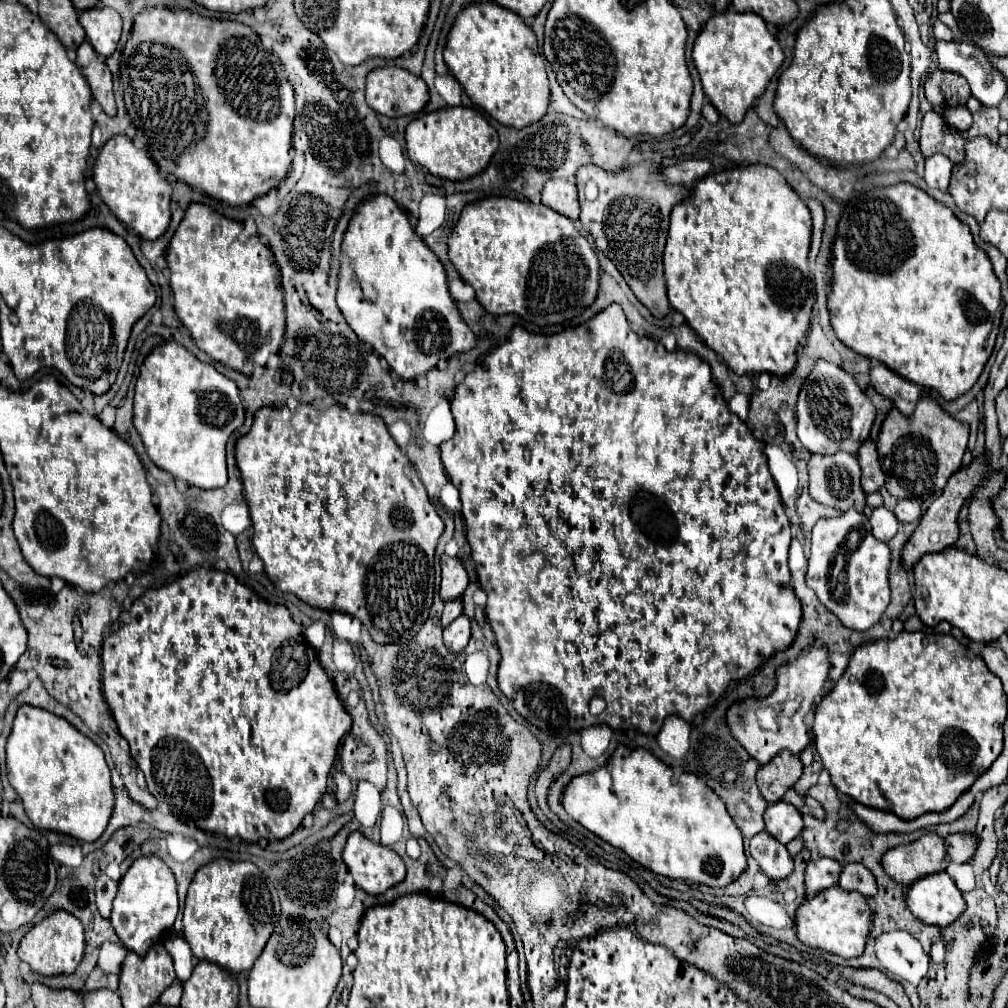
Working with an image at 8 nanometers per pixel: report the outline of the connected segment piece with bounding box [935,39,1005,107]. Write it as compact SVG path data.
M965 39L963 43L937 43L935 49L941 71L963 75L969 81L973 97L987 107L999 107L1005 95L1005 81L985 63L985 55L979 47Z

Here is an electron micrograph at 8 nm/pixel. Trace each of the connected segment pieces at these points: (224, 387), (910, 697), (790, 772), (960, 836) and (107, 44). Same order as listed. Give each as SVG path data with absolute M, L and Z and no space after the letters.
M163 343L155 347L143 361L141 373L135 381L135 407L133 423L149 459L163 471L171 473L175 479L183 479L199 489L217 489L227 483L227 463L225 445L229 435L243 425L245 411L241 405L237 385L221 375L213 365L201 363L179 343Z
M901 631L895 639L881 639L881 641L871 641L855 649L855 653L849 657L849 665L841 679L833 685L833 689L821 699L821 703L815 709L815 721L813 721L813 737L815 737L815 747L817 753L823 761L823 767L831 775L831 783L839 793L849 795L853 801L895 813L901 819L915 819L917 815L929 813L929 811L945 811L949 809L955 799L971 787L973 779L977 779L983 771L991 767L991 763L997 759L1003 747L1003 735L1001 735L1001 725L1007 717L1007 699L1001 687L1001 681L985 667L983 659L975 655L971 649L965 649L953 635L939 635L939 633L923 633L923 631Z
M787 751L779 755L779 759L773 759L773 763L767 763L765 767L759 767L757 771L757 787L763 795L763 799L771 805L781 801L785 791L793 787L793 783L801 777L803 767L799 757L789 755Z
M955 833L945 837L945 847L947 847L947 857L953 863L967 863L977 847L977 839L975 835L967 835L967 833Z
M97 5L93 9L79 13L79 23L87 33L89 43L101 57L109 57L119 41L121 35L121 17L117 11Z

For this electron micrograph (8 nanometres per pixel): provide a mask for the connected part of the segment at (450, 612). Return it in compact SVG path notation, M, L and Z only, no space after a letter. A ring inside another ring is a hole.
M455 599L455 601L449 601L449 603L445 603L443 617L441 617L441 623L443 623L443 627L447 627L451 621L455 621L455 619L457 619L461 613L463 613L463 601L461 601L461 599Z

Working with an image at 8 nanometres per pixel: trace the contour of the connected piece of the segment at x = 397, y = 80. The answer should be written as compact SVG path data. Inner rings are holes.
M377 67L367 75L367 103L387 117L417 113L425 107L429 91L425 81L401 67Z

